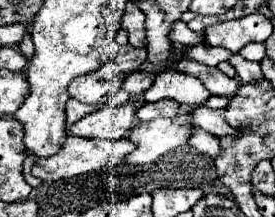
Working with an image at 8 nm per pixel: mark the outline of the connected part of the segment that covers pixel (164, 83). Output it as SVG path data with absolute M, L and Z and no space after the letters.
M163 70L155 76L153 86L143 94L147 102L157 102L163 98L173 98L181 104L201 106L209 100L209 90L203 90L197 78L189 74L177 74L173 70Z

